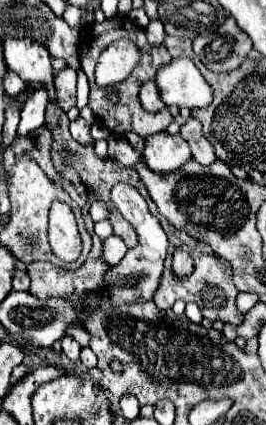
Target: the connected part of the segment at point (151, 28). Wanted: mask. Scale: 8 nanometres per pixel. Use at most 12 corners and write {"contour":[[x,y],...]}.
{"contour":[[159,20],[145,28],[151,46],[163,44],[165,30]]}

